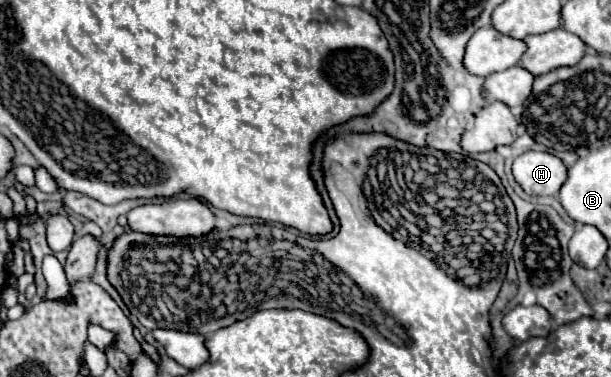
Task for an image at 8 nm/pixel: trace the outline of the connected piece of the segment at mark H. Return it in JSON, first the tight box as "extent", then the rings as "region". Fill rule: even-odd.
{"extent":[513,152,567,196],"region":[[[525,152],[513,162],[513,176],[531,196],[555,196],[565,182],[567,166],[547,152]]]}

